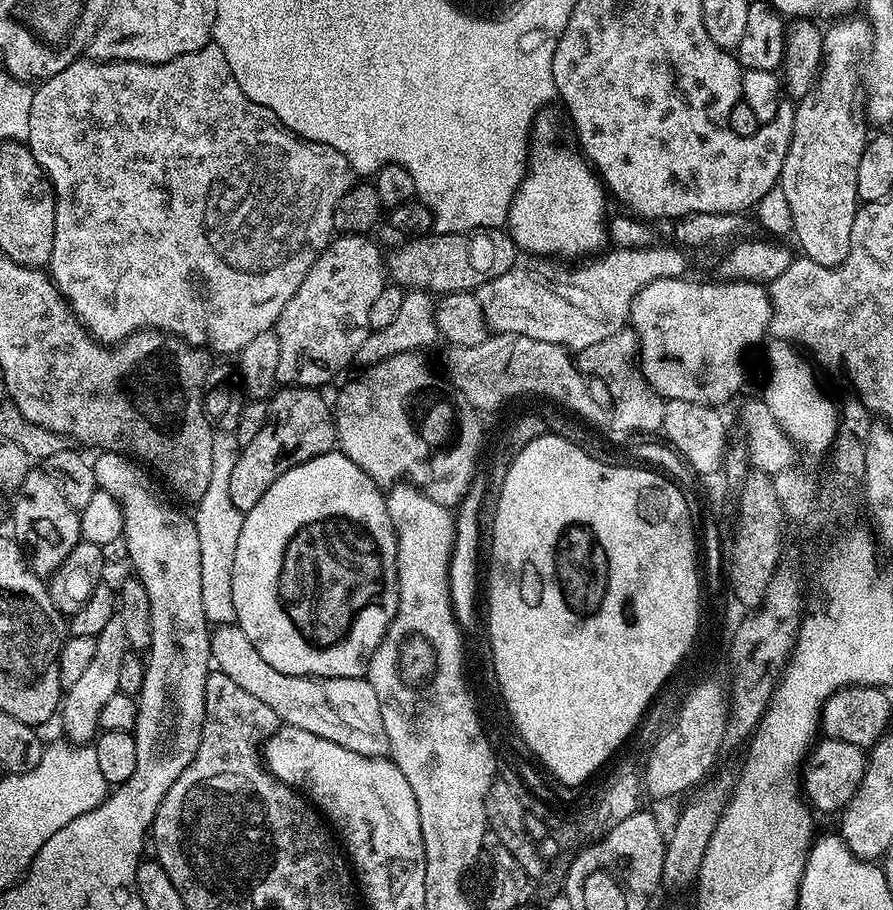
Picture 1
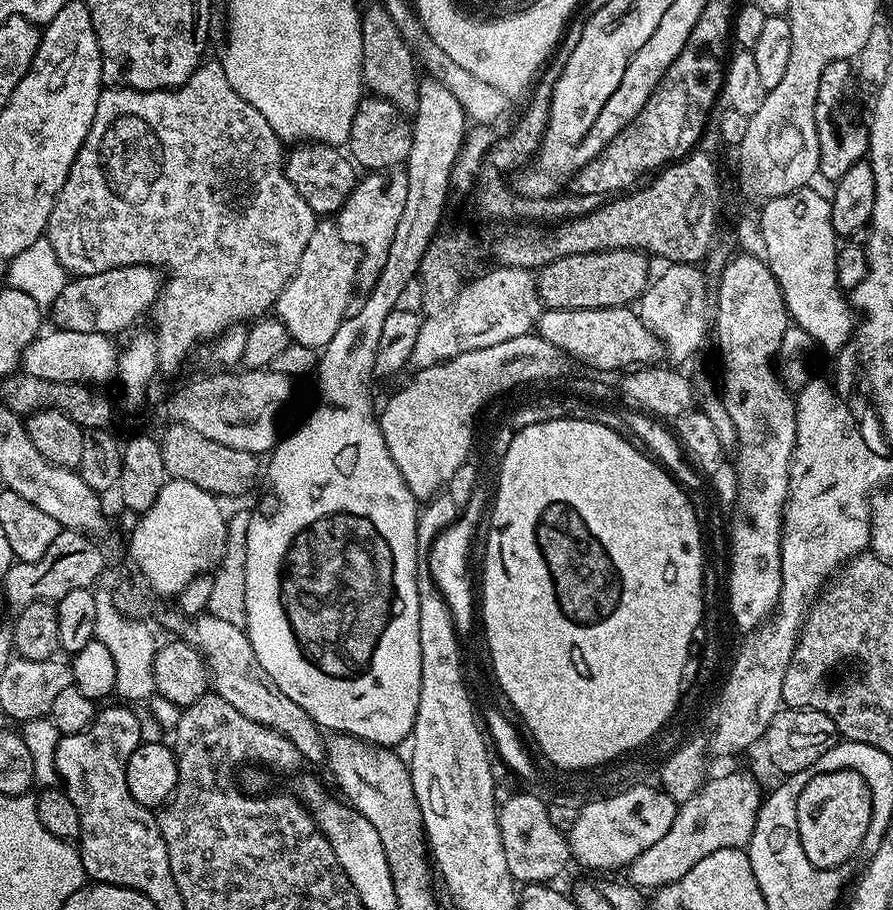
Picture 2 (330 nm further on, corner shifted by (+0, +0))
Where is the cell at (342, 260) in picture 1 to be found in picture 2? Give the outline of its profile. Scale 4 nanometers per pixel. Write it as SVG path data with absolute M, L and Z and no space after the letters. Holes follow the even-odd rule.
M402 170L368 172L357 183L344 205L334 216L338 234L346 243L358 246L360 265L356 271L356 282L361 289L367 290L378 282L382 266L386 266L386 254L390 254L390 241L394 239L394 229L402 210L406 207L406 174Z

